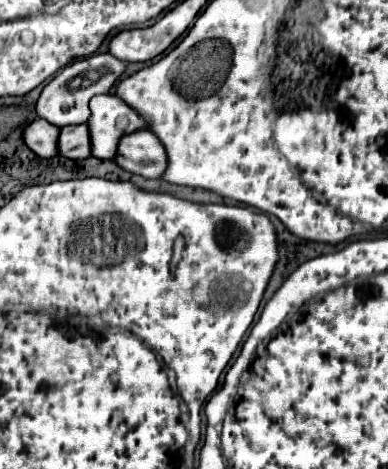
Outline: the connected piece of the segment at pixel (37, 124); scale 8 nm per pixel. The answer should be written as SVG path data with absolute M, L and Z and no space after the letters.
M34 119L24 129L24 143L32 149L38 157L54 157L56 155L56 139L58 127L50 125L44 119Z

